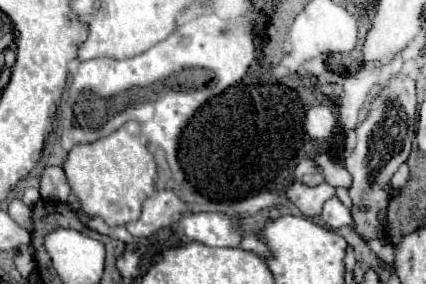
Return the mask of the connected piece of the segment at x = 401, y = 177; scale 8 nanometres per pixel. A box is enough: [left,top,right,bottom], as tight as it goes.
[391,164,409,190]

